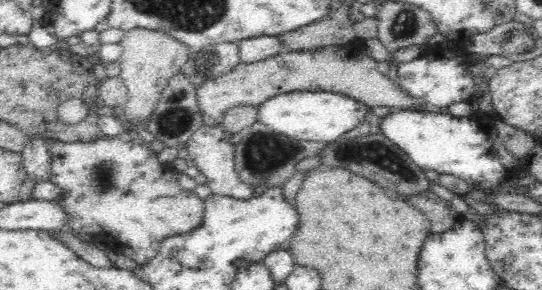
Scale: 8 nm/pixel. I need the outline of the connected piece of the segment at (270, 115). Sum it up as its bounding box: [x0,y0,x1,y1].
[257,90,370,144]

